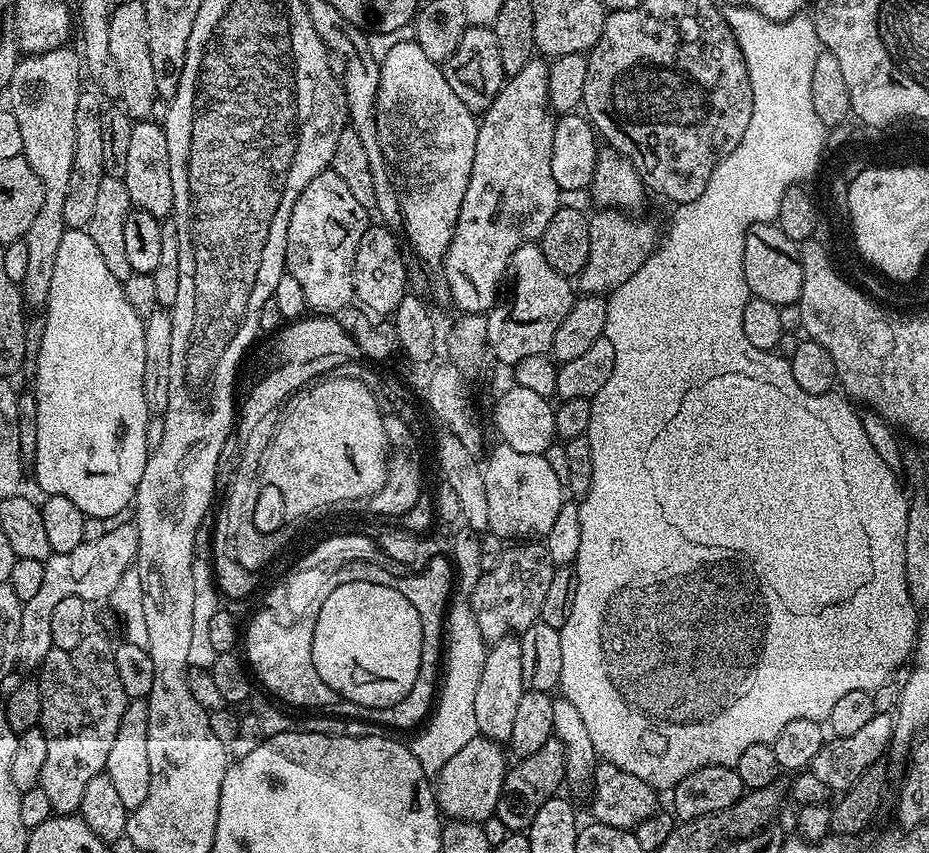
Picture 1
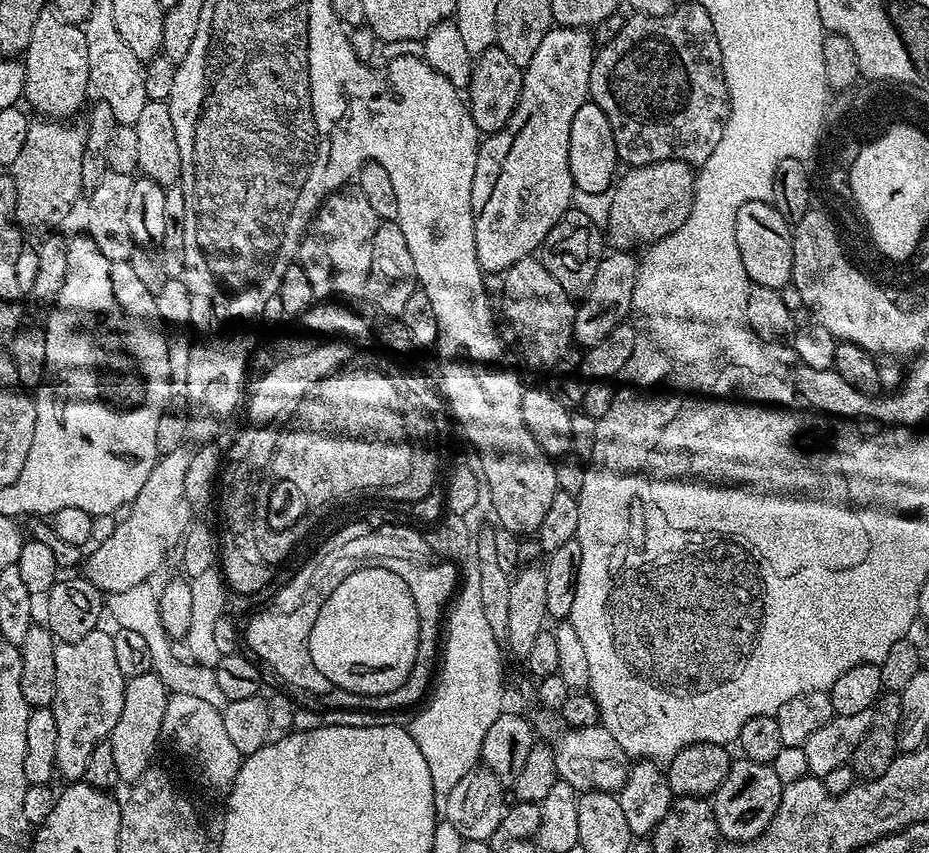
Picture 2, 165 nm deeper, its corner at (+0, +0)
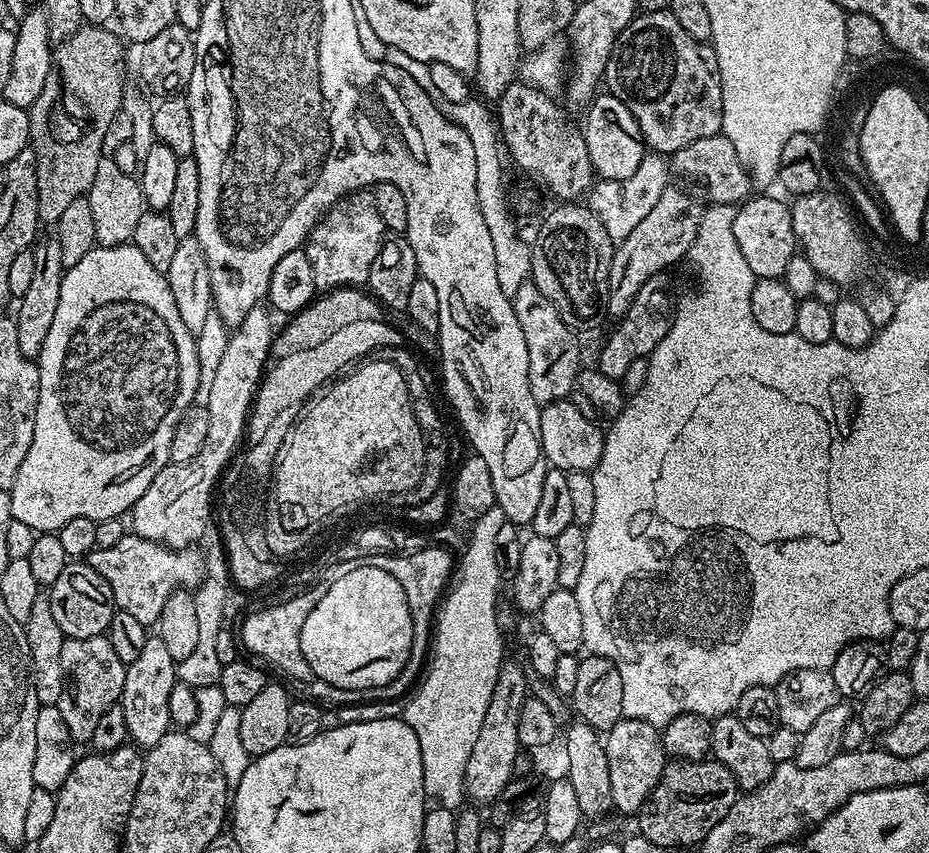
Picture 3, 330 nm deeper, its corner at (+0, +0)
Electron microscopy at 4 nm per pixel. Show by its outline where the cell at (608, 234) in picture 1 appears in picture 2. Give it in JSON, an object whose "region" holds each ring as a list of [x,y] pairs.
{"region":[[[659,160],[654,164],[641,164],[627,169],[628,173],[621,175],[611,189],[611,202],[608,223],[606,225],[606,244],[612,250],[636,250],[639,244],[651,246],[657,240],[666,238],[690,218],[690,210],[694,202],[697,173],[693,165],[681,160]]]}

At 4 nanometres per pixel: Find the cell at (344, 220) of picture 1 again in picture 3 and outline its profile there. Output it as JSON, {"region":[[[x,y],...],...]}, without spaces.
{"region":[[[361,190],[342,196],[312,228],[306,241],[310,266],[314,266],[317,289],[335,290],[367,285],[370,266],[378,258],[378,250],[386,239],[386,229],[374,206],[371,191]]]}

